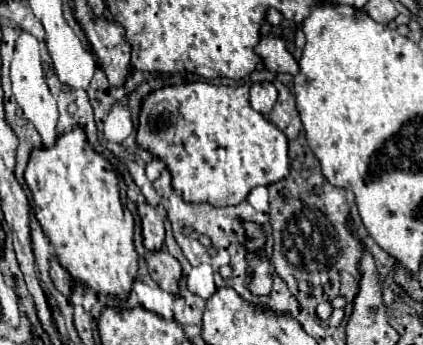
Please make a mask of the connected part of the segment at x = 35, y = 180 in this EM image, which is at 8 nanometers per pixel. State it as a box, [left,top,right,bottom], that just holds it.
[24,127,138,299]

